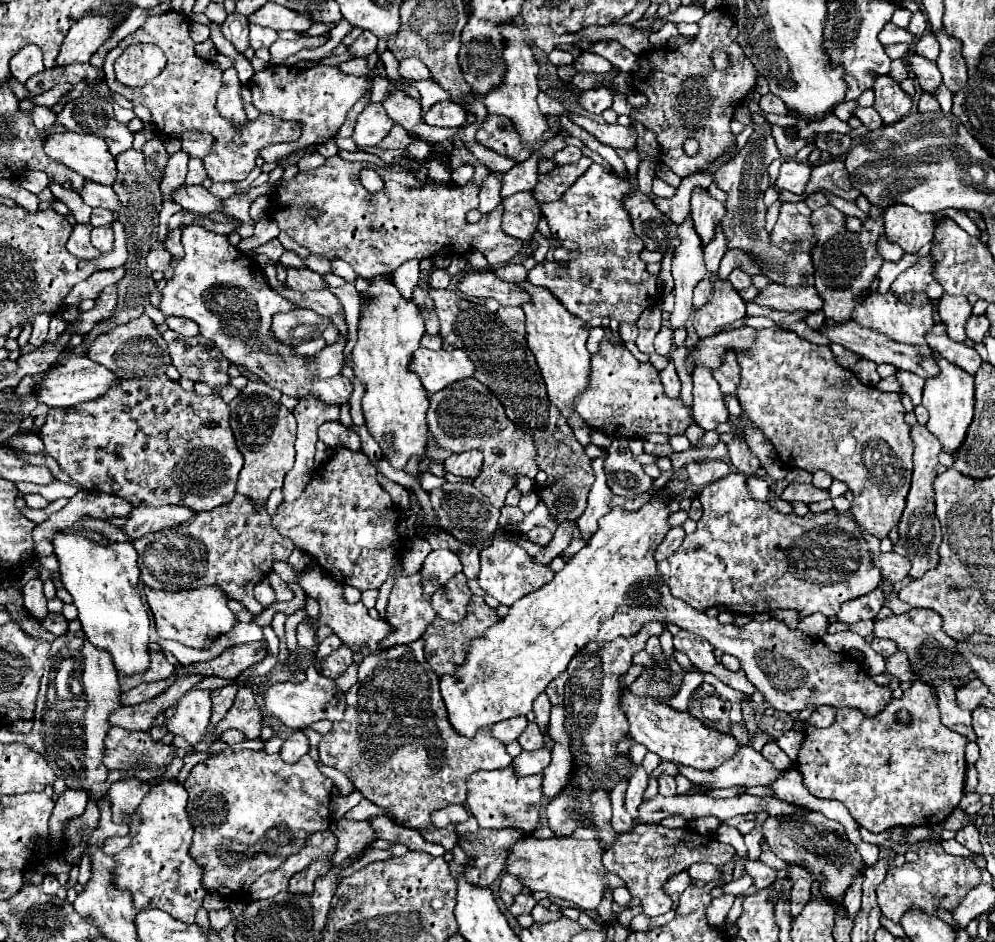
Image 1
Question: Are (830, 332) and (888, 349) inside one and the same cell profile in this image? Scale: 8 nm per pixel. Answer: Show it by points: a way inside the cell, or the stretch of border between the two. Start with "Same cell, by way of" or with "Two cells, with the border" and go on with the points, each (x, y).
Same cell, by way of (885, 351)

